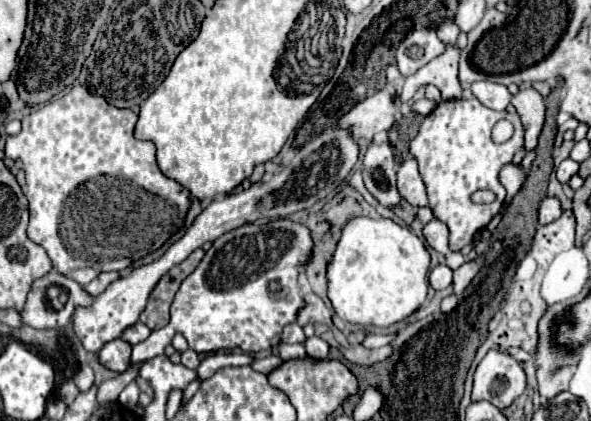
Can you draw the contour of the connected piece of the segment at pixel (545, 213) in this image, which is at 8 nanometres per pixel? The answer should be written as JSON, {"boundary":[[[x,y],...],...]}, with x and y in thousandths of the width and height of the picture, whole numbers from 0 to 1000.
{"boundary":[[[922,468],[915,477],[915,492],[912,492],[912,530],[915,534],[926,534],[939,520],[949,515],[949,487],[946,487],[946,473],[942,468]]]}

